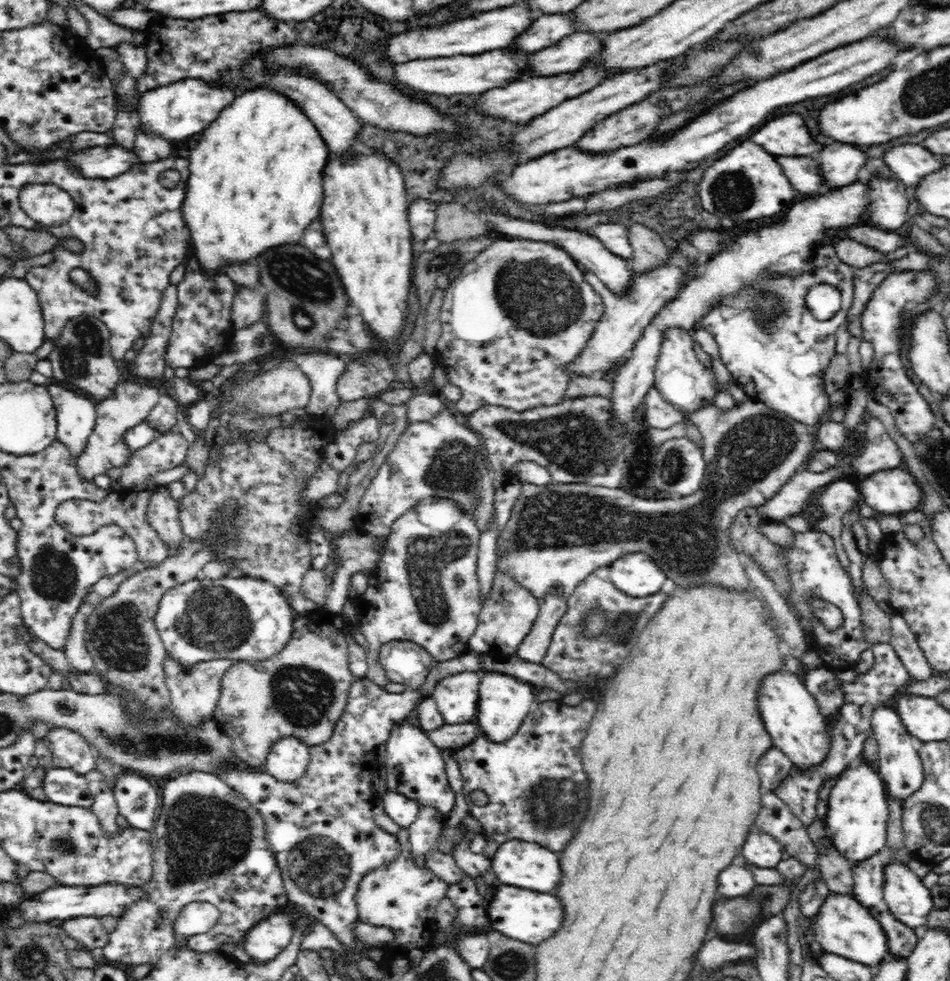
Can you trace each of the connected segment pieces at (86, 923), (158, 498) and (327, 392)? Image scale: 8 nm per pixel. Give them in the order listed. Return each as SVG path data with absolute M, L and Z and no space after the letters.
M79 916L63 921L60 929L76 940L81 947L94 951L106 946L109 932L102 927L100 919L93 916Z
M158 485L150 494L146 516L149 525L154 528L172 555L176 554L186 536L178 518L178 501L172 498L166 485Z
M338 354L319 356L292 356L300 370L309 378L311 397L304 408L307 416L318 415L332 418L340 406L337 383L346 371L346 358Z

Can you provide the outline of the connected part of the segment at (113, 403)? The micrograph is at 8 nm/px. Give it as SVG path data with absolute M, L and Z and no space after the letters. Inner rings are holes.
M127 379L118 383L113 396L95 402L96 424L88 438L86 448L80 456L77 456L77 467L81 478L93 480L95 476L108 472L110 468L122 468L130 460L134 450L125 444L123 436L128 429L146 420L150 411L158 404L160 396L154 383Z

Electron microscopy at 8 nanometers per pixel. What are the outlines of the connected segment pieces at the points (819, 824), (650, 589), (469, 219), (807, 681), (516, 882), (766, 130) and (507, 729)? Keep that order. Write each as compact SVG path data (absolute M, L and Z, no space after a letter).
M816 814L806 828L810 840L816 847L820 866L818 869L827 887L831 892L851 895L854 866L834 849L825 830L824 820Z
M630 554L622 556L609 566L610 583L628 596L656 595L662 591L667 579L663 570L646 554Z
M438 203L436 221L433 224L435 238L439 242L468 240L488 233L484 218L470 208L457 203Z
M826 667L802 673L805 688L817 700L820 712L828 719L838 714L844 695L841 682L833 670Z
M512 840L510 844L499 845L490 861L496 878L501 884L550 893L550 890L554 890L558 886L558 882L562 880L558 856L554 852L542 848L540 844L532 844L532 842L528 844L522 840Z
M786 114L764 123L756 134L750 136L758 146L778 156L812 156L822 150L806 130L798 114Z
M505 673L484 674L482 684L480 684L480 700L478 700L477 714L474 722L477 725L477 732L488 741L494 743L503 743L510 740L511 736L519 729L525 716L530 714L532 704L536 704L533 692L534 686L528 686L528 683L520 684L518 678Z

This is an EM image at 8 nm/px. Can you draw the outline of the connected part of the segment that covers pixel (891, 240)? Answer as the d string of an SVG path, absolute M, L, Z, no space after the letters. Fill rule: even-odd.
M858 225L846 230L846 238L852 239L860 244L875 248L878 252L894 252L896 248L904 246L904 238L878 227Z

